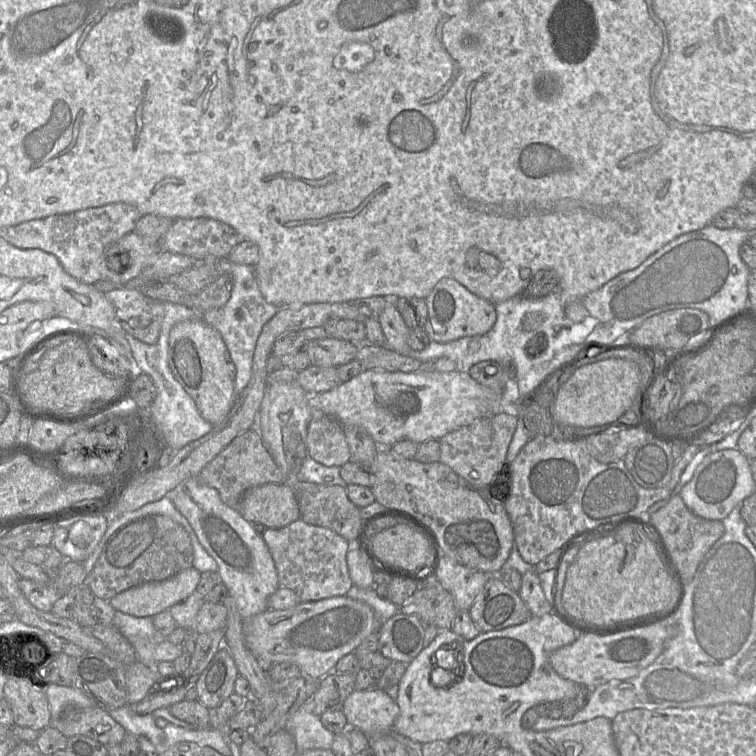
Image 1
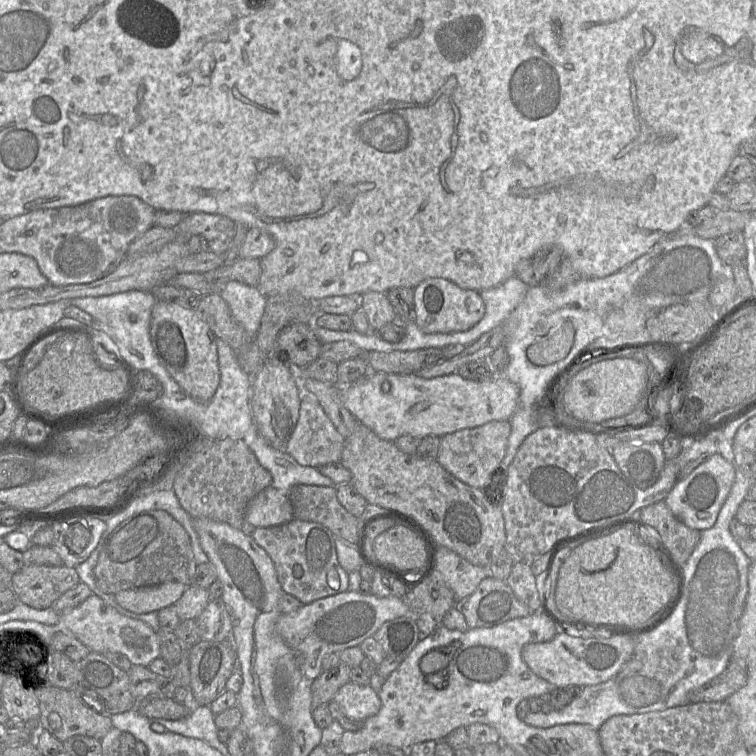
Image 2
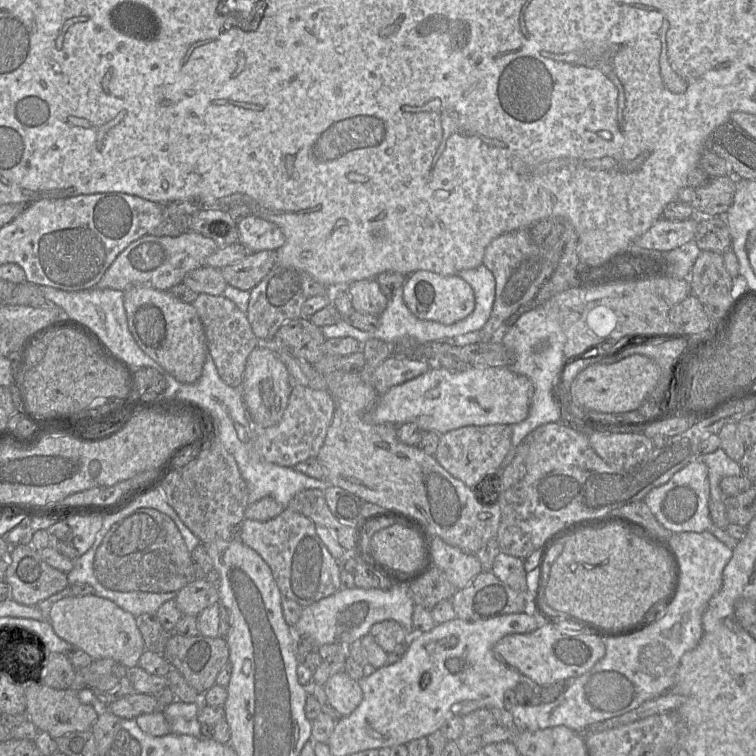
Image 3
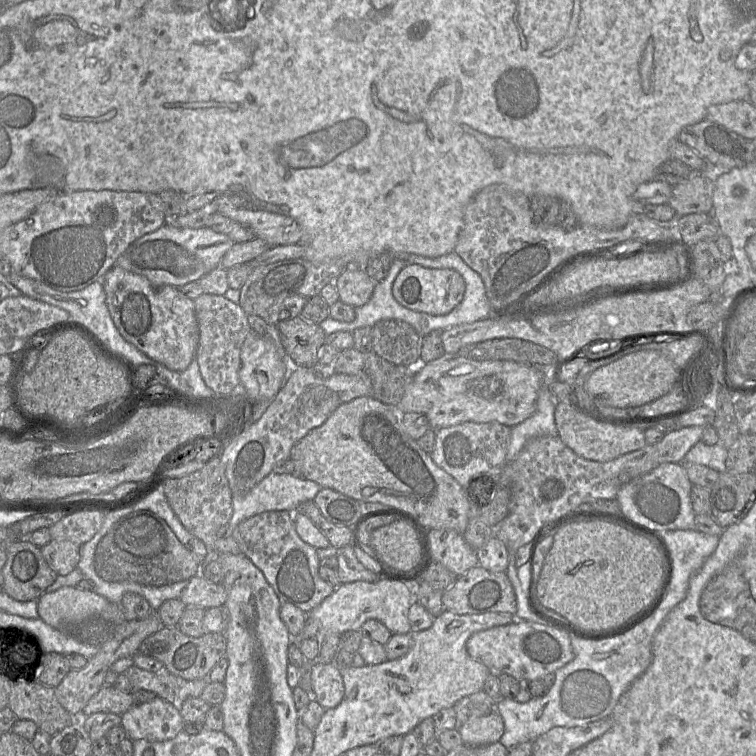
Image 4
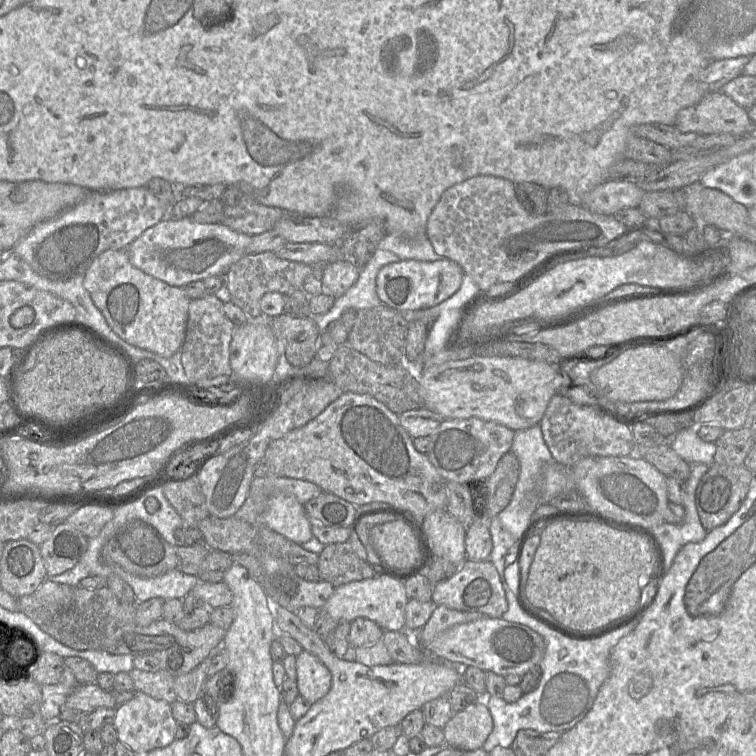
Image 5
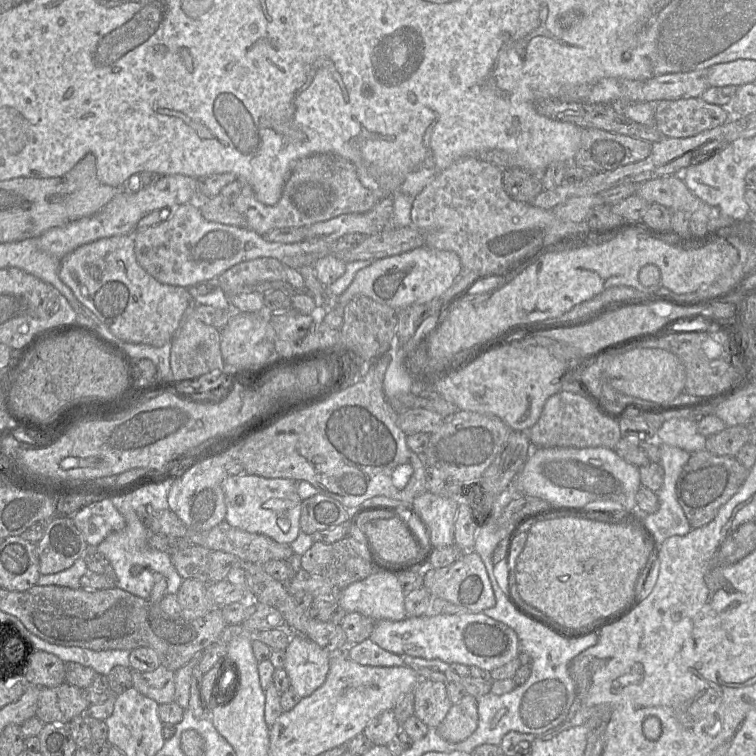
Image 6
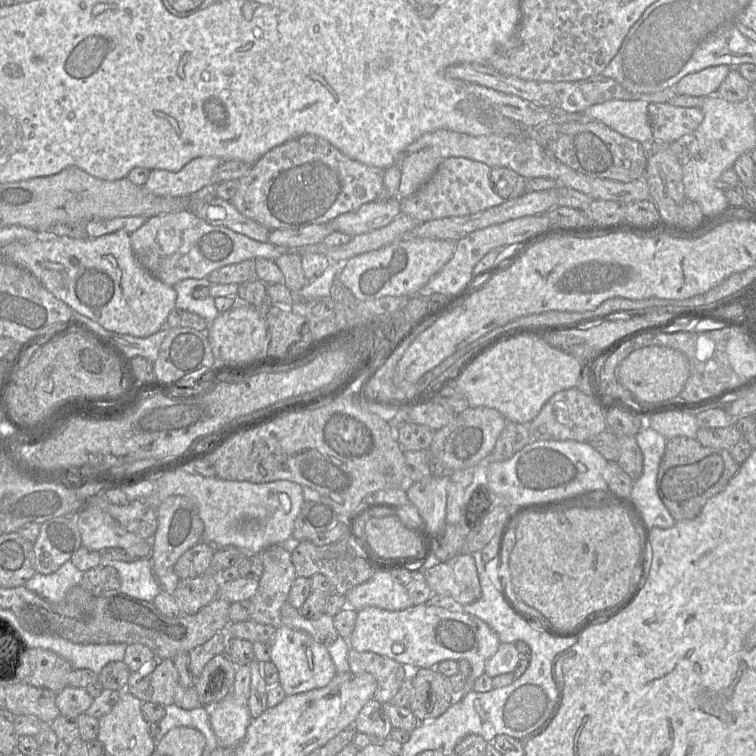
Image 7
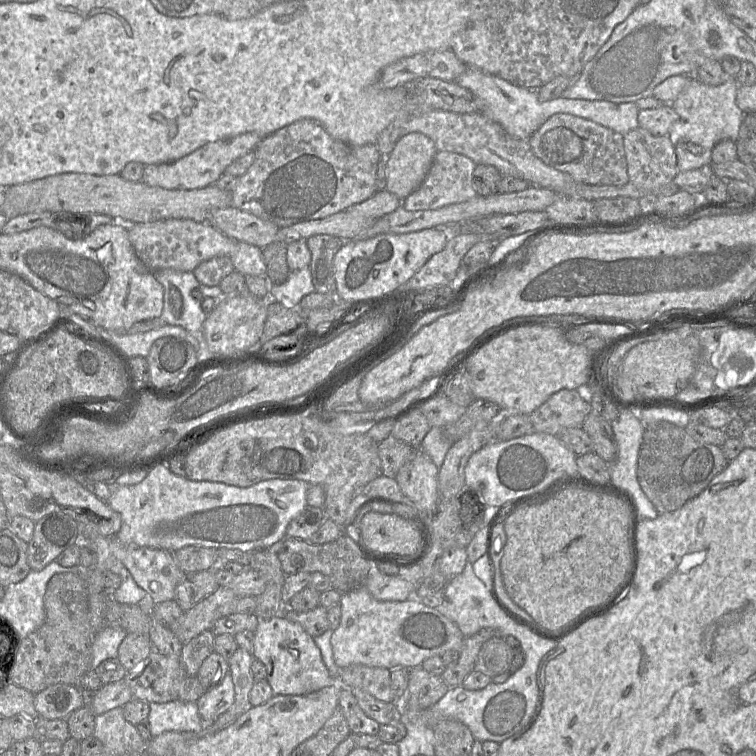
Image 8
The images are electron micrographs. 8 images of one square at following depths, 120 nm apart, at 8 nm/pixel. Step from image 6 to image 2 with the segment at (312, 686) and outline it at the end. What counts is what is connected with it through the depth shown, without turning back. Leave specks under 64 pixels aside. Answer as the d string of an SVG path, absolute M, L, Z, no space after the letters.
M352 681L337 691L333 701L348 718L355 721L364 721L381 708L379 695L371 686L358 685Z

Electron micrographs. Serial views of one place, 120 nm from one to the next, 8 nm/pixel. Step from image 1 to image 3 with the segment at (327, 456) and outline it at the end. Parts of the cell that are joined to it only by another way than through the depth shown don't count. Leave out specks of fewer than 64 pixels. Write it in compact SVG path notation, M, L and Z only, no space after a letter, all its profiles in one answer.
M293 384L289 402L280 422L267 428L256 428L255 451L263 460L284 467L294 467L309 458L316 458L321 450L335 412L335 402L328 390L316 390Z

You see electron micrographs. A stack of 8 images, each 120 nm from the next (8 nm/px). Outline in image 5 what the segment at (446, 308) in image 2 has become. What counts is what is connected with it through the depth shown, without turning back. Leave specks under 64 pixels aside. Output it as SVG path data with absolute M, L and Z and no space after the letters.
M448 258L429 262L400 260L380 269L376 277L376 291L383 304L397 311L426 309L454 295L461 286L463 274L460 265Z

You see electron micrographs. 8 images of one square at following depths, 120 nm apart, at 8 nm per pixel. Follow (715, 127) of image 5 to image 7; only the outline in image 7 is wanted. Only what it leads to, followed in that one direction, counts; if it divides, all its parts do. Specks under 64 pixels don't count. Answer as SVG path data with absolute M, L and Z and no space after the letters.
M651 102L648 117L657 142L673 142L691 134L702 122L700 107L680 107L668 102Z

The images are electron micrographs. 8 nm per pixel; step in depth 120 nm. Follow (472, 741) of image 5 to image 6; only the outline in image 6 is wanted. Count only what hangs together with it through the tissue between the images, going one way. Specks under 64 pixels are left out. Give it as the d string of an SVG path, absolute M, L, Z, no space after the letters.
M467 693L458 703L451 705L444 720L438 726L438 732L448 742L457 743L471 736L477 726L477 700Z

